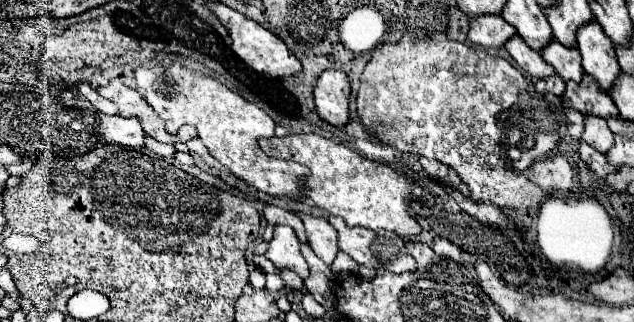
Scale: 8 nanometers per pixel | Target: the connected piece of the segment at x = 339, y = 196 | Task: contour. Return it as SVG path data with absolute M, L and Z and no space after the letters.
M288 134L288 136L284 136L284 138L276 138L276 136L274 136L274 138L260 138L260 148L262 148L262 150L268 154L268 156L274 156L274 158L282 158L282 160L294 160L294 162L300 162L300 164L308 166L308 168L310 168L310 176L306 178L306 186L304 186L304 192L306 192L306 196L308 196L308 198L312 198L312 200L314 200L314 204L316 204L318 208L326 210L328 214L344 218L348 226L366 226L366 228L372 228L372 230L390 230L390 232L394 232L394 234L398 234L398 236L402 236L402 238L408 238L408 236L418 236L418 234L422 232L422 226L416 222L416 218L412 216L412 213L414 215L426 218L426 206L420 202L422 202L422 200L428 200L428 192L426 192L424 188L416 186L414 182L410 182L406 176L398 174L394 168L386 166L386 164L383 164L382 162L374 162L374 160L368 160L368 158L360 156L358 152L354 152L354 150L350 150L350 148L342 146L342 144L336 144L336 142L328 140L328 138L316 136L316 134Z

